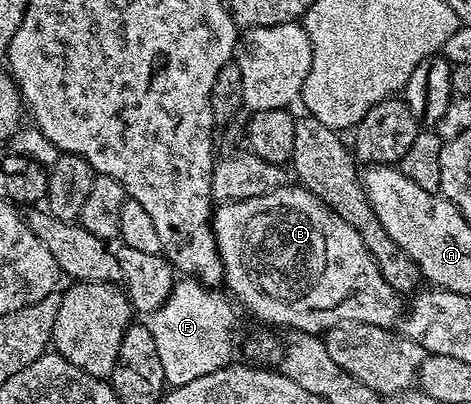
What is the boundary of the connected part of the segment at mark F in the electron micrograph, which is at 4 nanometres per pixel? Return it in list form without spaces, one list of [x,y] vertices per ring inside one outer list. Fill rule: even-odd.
[[[182,277],[176,281],[162,308],[150,317],[149,325],[161,359],[163,378],[170,387],[184,386],[232,363],[235,310],[219,292],[196,278]]]

